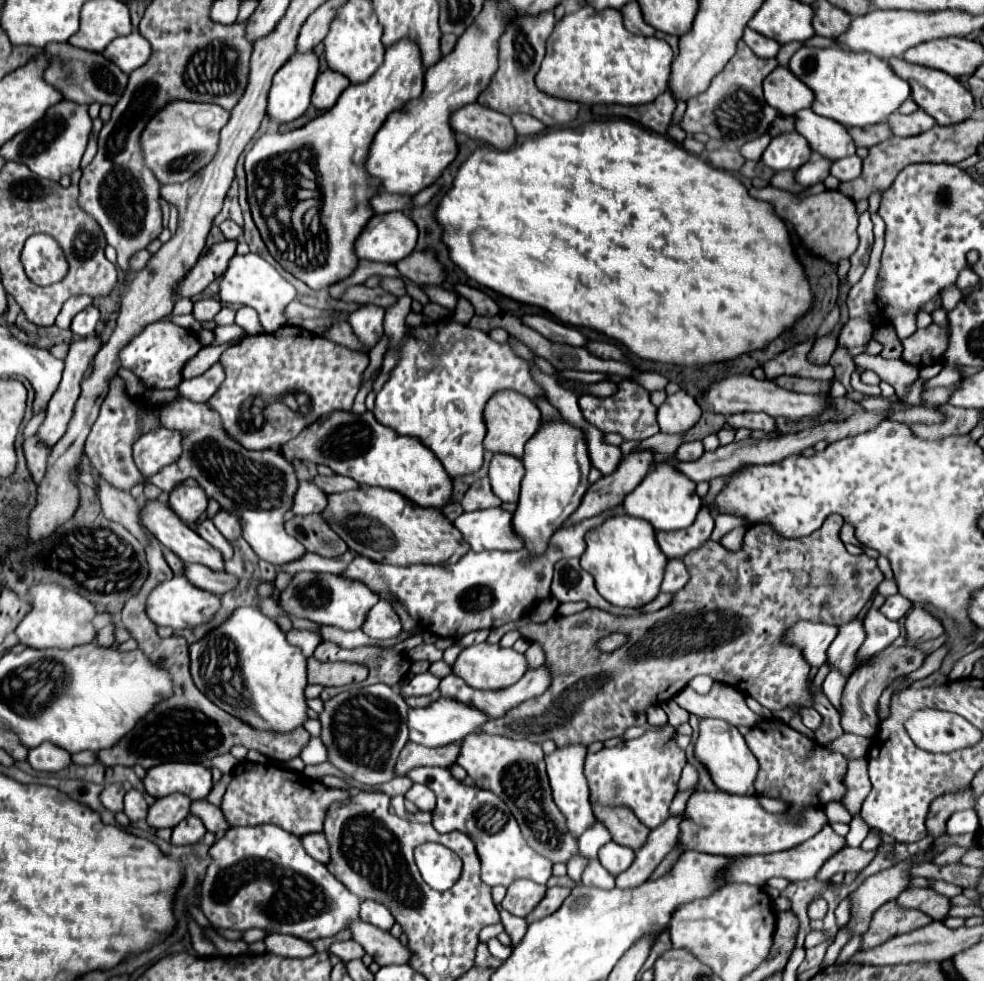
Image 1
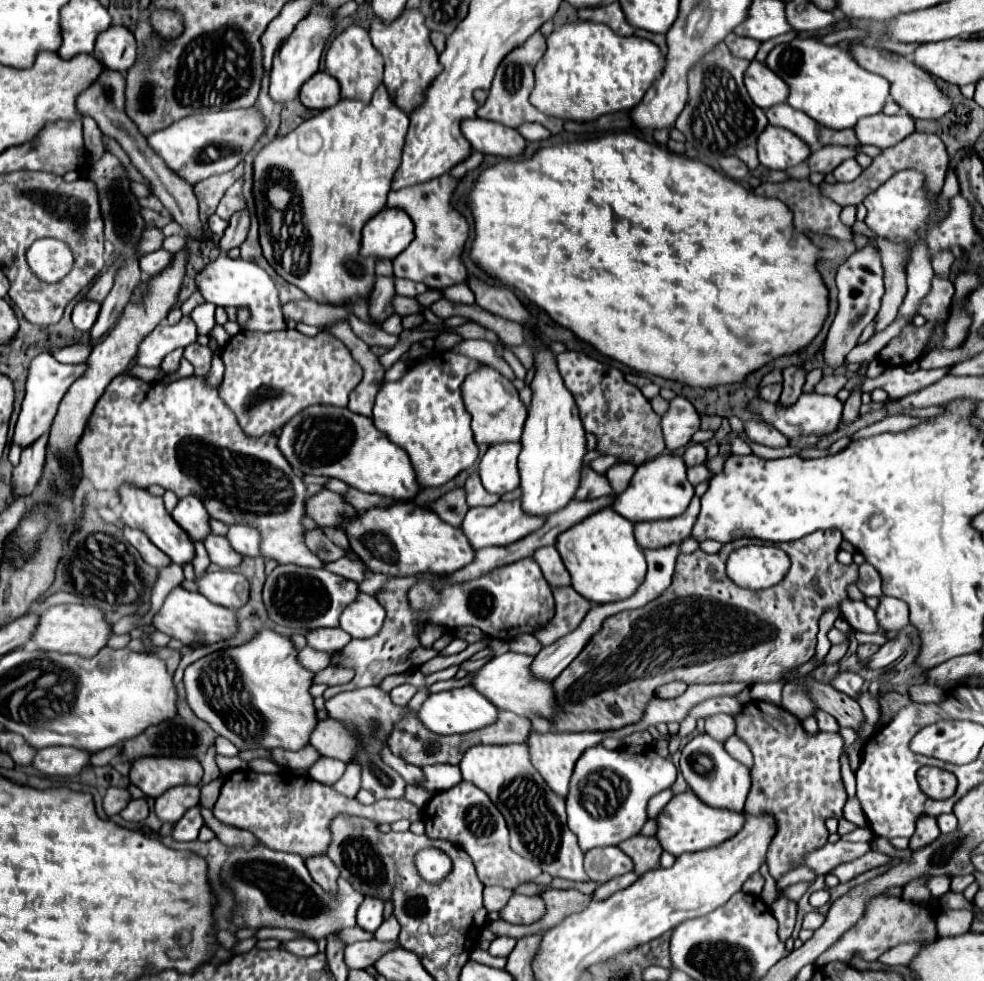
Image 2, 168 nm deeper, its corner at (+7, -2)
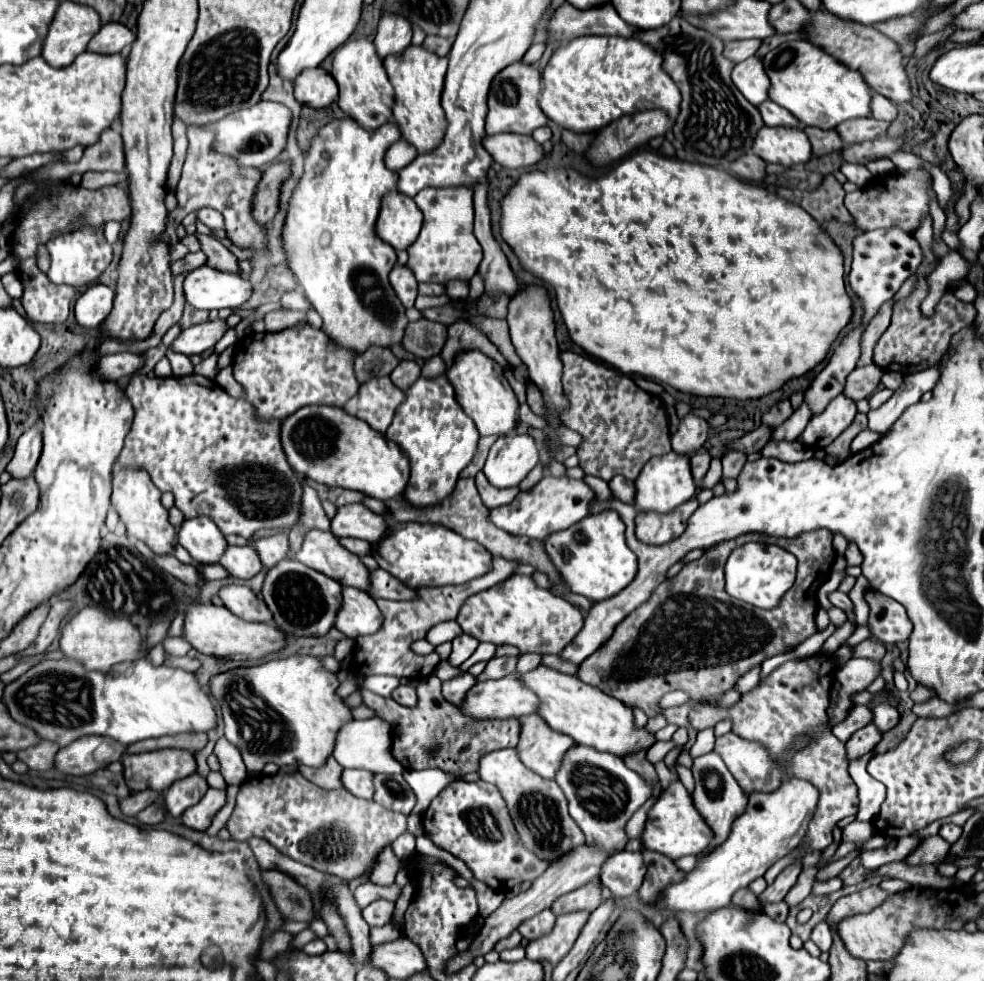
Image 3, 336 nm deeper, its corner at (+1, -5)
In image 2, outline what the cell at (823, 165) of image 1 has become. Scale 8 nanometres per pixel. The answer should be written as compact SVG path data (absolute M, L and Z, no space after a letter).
M827 145L827 147L819 147L817 151L813 151L807 159L809 171L811 173L831 173L839 163L843 163L845 159L855 157L855 147L839 147L839 145Z

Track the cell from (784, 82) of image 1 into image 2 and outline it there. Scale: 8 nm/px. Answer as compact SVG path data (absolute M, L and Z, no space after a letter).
M751 61L745 73L745 87L753 103L761 109L771 109L779 103L785 103L789 97L787 83L759 61Z

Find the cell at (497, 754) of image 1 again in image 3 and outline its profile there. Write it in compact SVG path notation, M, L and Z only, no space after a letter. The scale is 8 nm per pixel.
M505 748L505 750L495 750L489 752L481 758L481 768L479 774L485 782L495 784L511 812L513 824L521 836L521 842L525 844L527 850L535 852L543 860L555 860L569 852L571 848L579 846L585 842L583 832L575 824L575 820L567 812L567 800L557 786L557 782L549 782L541 778L539 774L531 772L517 756L515 748Z

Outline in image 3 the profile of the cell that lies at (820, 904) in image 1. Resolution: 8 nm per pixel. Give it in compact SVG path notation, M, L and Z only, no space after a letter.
M819 922L813 928L811 940L821 948L821 952L829 952L829 948L831 948L831 932L829 932L829 928L827 928L825 922Z

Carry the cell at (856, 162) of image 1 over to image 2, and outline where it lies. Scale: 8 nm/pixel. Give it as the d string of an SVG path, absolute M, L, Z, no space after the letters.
M847 159L833 171L833 177L835 177L835 181L853 181L861 175L861 171L863 169L855 159Z

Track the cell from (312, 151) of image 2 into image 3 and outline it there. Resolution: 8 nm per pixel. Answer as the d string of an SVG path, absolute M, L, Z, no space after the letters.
M351 118L333 120L323 126L305 154L305 174L291 198L291 210L283 230L291 272L305 290L307 300L323 318L321 330L341 348L355 350L357 354L363 354L369 346L391 348L393 344L401 344L409 324L405 308L399 304L399 298L389 282L389 272L397 262L395 248L381 242L375 232L381 198L397 186L397 174L385 166L383 156L385 150L399 138L401 134L395 122L389 122L375 132L363 130Z

